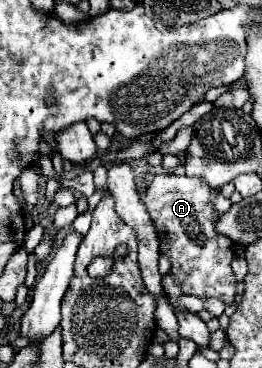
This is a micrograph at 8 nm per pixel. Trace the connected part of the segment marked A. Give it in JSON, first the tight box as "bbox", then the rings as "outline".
{"bbox":[143,175,235,305],"outline":[[[155,175],[145,191],[143,203],[157,227],[161,237],[161,255],[171,261],[171,273],[181,281],[181,291],[185,295],[195,295],[199,299],[217,297],[225,305],[235,299],[235,273],[231,269],[233,241],[229,237],[215,233],[217,211],[213,199],[217,189],[205,185],[199,177],[173,177]]]}

